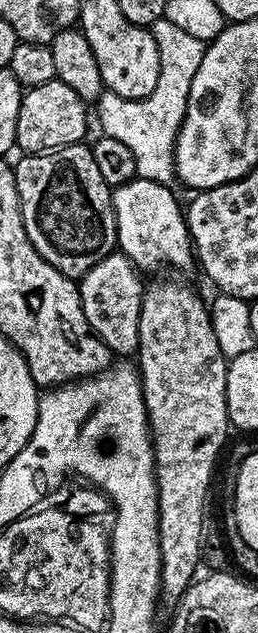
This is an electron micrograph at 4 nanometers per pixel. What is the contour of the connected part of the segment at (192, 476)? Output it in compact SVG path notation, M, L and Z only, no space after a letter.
M162 278L145 287L142 292L140 308L140 340L136 351L136 365L142 380L142 395L146 401L146 419L150 421L150 440L154 443L154 479L158 485L158 543L160 544L160 594L170 604L177 604L184 592L195 581L199 573L198 561L202 558L202 533L206 530L206 497L210 494L210 481L214 478L214 465L218 462L218 453L226 442L226 433L232 430L230 418L226 411L226 372L228 359L220 352L220 344L216 344L216 336L212 332L210 311L207 303L186 282L178 278Z

